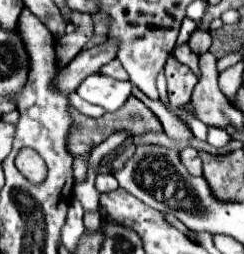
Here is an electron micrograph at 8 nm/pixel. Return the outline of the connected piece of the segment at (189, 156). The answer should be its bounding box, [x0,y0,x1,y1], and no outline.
[179,147,203,175]

